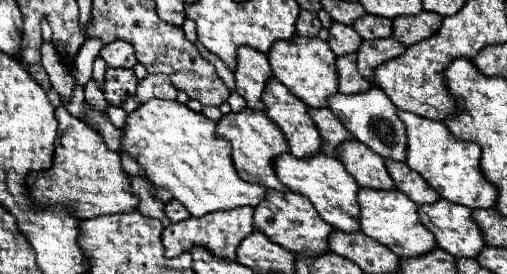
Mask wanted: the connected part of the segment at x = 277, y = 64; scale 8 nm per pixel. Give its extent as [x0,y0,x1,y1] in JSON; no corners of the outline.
[267,35,337,107]

